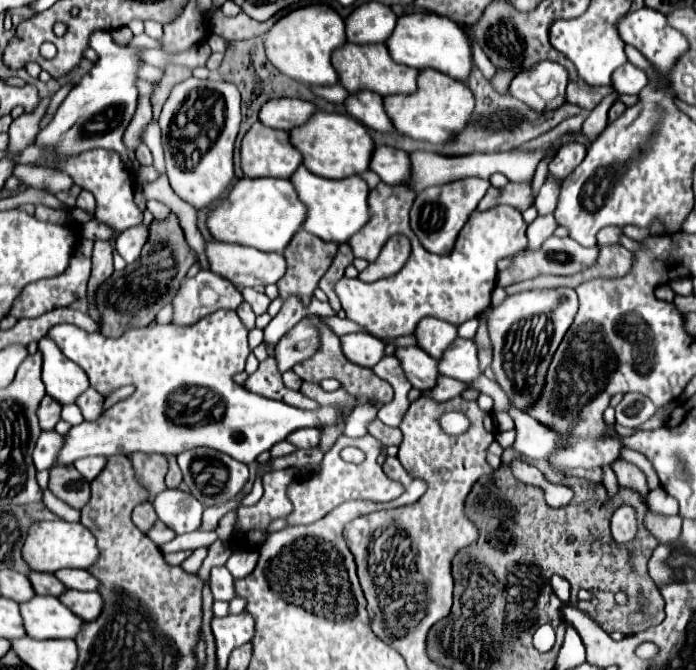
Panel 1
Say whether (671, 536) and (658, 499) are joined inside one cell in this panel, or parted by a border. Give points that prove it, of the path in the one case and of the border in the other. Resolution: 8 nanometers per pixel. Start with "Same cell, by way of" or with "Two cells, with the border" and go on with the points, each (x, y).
Two cells, with the border (648, 510), (651, 510), (655, 515), (658, 516), (678, 516)

